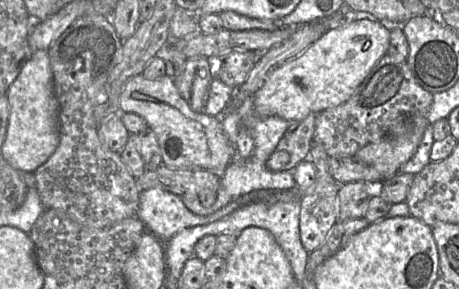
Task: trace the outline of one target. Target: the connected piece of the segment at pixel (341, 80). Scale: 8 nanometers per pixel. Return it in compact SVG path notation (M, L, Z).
M358 19L344 26L327 30L317 41L295 58L274 69L263 86L253 95L254 108L260 116L278 116L289 123L305 118L310 113L320 113L336 107L354 94L372 68L388 52L390 30L403 23Z

